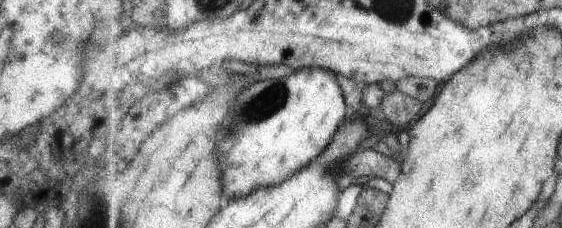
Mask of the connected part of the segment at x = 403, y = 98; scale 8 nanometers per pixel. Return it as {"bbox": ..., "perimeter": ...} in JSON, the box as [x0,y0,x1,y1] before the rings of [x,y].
{"bbox":[381,90,426,129],"perimeter":[[[396,90],[393,93],[387,93],[381,108],[391,124],[404,129],[409,127],[411,120],[419,118],[420,112],[423,112],[426,107],[420,100]]]}

